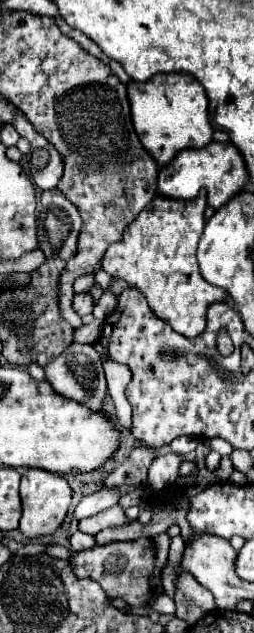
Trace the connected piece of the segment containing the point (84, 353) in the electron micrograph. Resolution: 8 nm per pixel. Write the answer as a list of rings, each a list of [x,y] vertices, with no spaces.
[[[71,343],[59,357],[45,367],[47,381],[51,387],[77,403],[87,405],[91,395],[99,395],[97,381],[105,379],[101,357],[93,345]]]

